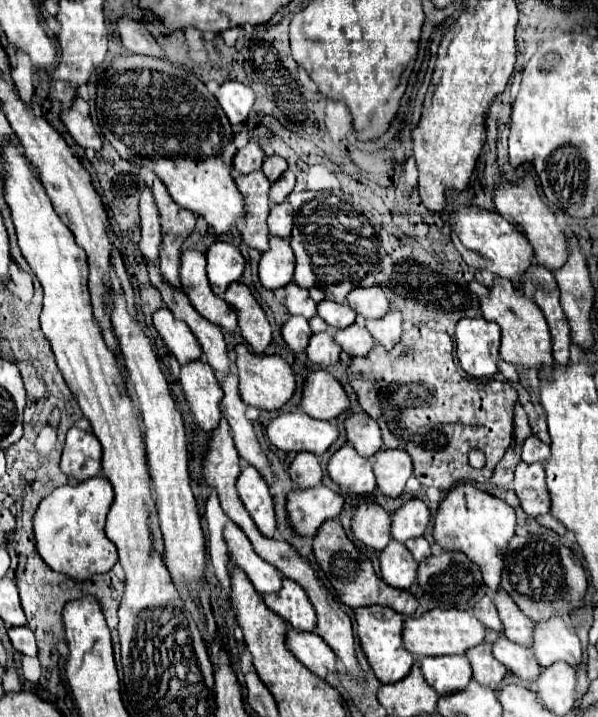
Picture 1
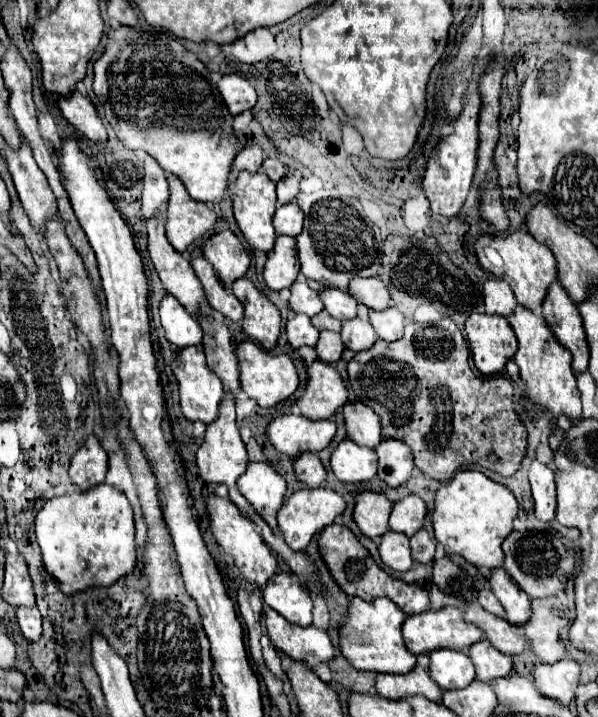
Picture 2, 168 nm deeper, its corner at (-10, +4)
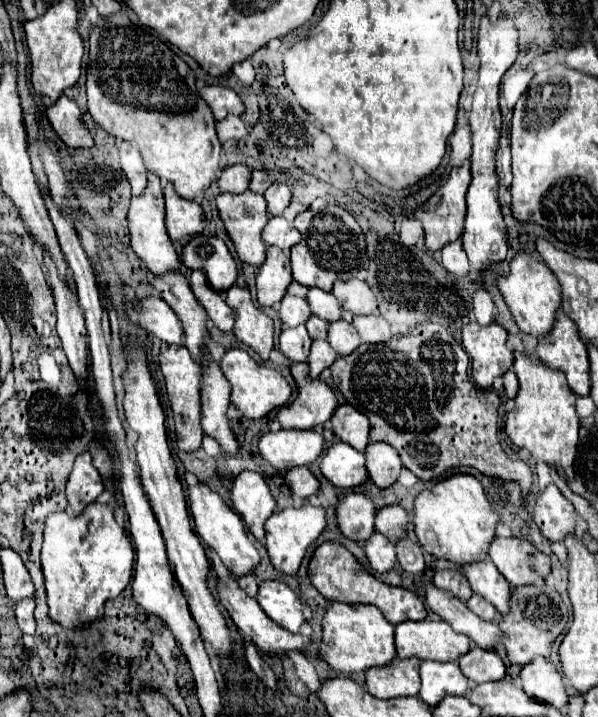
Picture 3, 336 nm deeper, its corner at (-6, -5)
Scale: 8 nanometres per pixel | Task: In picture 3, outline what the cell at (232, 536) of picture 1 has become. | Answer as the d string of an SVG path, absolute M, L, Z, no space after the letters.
M204 484L190 486L188 492L190 492L190 512L192 512L192 518L194 518L196 534L210 548L216 550L216 554L220 556L220 560L224 562L224 566L228 568L230 574L234 574L238 578L246 576L246 574L252 574L252 570L256 570L256 566L260 564L260 554L258 554L256 546L250 542L242 518L232 508L228 508L216 492L212 492Z

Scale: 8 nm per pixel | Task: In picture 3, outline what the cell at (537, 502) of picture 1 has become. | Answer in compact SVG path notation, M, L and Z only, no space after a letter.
M550 484L536 496L534 522L550 542L560 542L564 536L568 536L568 532L574 532L576 510L560 494L560 490Z

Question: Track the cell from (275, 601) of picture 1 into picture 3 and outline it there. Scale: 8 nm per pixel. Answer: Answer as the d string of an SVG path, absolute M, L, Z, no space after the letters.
M278 580L260 582L260 590L256 596L260 608L282 628L288 632L298 632L306 622L302 614L302 602L296 592Z

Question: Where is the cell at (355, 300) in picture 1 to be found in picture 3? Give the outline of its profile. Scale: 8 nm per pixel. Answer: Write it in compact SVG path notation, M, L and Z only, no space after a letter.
M338 280L332 288L332 294L340 300L344 310L350 310L352 314L376 314L378 310L378 300L370 286L362 280Z

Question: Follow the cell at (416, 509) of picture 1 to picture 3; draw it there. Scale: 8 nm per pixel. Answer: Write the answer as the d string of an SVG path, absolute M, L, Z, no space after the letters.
M400 504L386 506L376 514L376 530L394 544L406 536L406 526L408 526L408 514Z

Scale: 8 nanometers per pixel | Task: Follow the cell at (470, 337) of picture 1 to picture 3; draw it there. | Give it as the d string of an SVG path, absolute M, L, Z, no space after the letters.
M472 322L462 328L462 346L470 356L472 378L484 390L492 388L492 380L504 376L514 362L506 338L508 332L500 324L480 326Z

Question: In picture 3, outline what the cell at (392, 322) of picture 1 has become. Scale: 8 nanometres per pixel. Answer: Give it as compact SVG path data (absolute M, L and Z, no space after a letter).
M354 316L354 328L360 332L360 338L370 344L388 342L392 338L390 324L382 316Z

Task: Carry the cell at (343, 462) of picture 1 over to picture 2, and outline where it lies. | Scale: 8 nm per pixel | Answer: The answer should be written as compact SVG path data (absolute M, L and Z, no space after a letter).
M344 439L330 455L330 467L340 481L360 483L376 477L378 461L374 449L356 445L352 439Z

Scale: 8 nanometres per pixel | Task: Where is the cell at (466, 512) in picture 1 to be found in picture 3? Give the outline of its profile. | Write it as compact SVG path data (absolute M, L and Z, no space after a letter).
M454 474L420 492L414 500L414 530L420 546L434 558L444 558L456 566L474 564L488 556L498 522L498 512L488 502L480 480L472 474Z

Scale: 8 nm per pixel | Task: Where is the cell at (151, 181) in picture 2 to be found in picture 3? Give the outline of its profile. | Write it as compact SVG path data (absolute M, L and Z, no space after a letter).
M122 142L120 162L122 162L122 170L124 170L126 178L130 180L132 196L140 196L144 192L146 184L148 184L148 170L144 166L144 160L142 160L140 152L132 144Z

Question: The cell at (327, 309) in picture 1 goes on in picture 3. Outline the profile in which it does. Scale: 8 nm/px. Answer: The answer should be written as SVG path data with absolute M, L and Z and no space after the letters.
M310 288L306 300L312 308L312 314L316 314L318 318L322 318L326 322L336 322L342 318L342 308L340 308L338 300L334 298L334 294L318 290L318 288Z

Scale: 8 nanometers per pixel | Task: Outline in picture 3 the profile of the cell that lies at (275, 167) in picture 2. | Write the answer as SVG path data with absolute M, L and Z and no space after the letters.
M254 170L254 172L252 172L252 182L250 182L250 190L252 190L252 192L264 194L270 184L272 184L272 178L270 178L264 170Z

